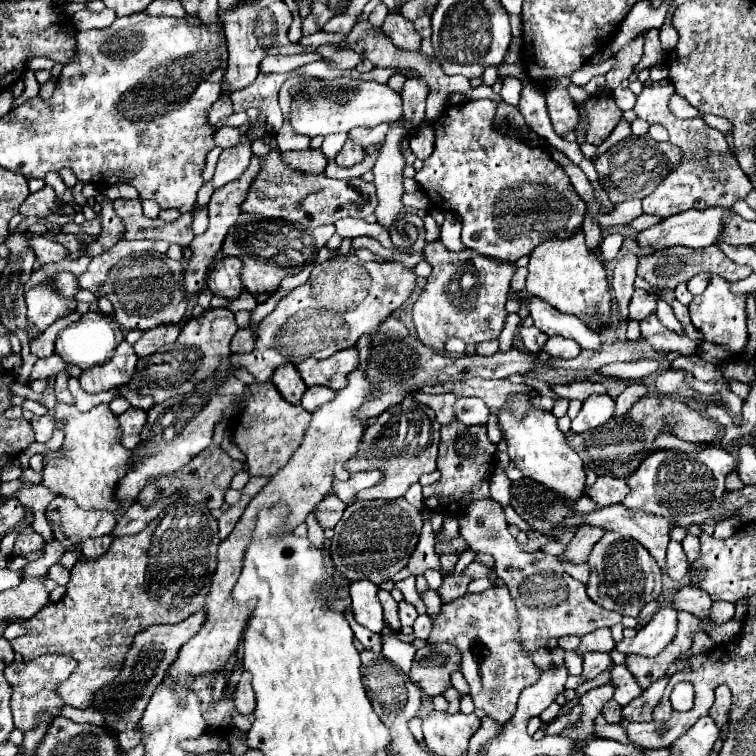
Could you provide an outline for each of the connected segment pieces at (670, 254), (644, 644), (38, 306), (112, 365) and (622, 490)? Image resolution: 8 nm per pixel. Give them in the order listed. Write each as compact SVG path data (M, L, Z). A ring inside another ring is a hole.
M716 244L704 248L704 250L694 250L688 246L670 246L670 248L662 248L662 250L654 250L650 254L640 256L638 260L638 270L636 274L642 276L644 280L648 280L654 288L658 290L674 290L680 282L688 282L692 276L700 274L700 272L708 272L708 274L720 274L726 280L742 280L746 276L752 274L750 266L744 264L736 264L732 262Z
M662 608L652 616L652 620L642 630L638 630L638 634L632 642L622 640L620 644L616 644L616 650L622 654L658 656L658 652L662 652L676 636L676 630L678 630L676 622L678 622L676 610Z
M48 284L36 286L26 292L26 306L28 306L28 322L34 324L38 332L44 332L54 320L68 314L74 308L72 298L60 298Z
M126 340L116 348L116 354L102 366L92 368L90 372L82 372L80 376L80 384L86 392L104 392L116 386L122 386L130 380L134 368L136 368L138 356L132 348L132 344L128 344Z
M598 476L594 486L586 488L584 492L598 506L612 506L612 504L620 504L624 500L624 496L628 494L628 486L626 486L626 480L612 478L612 476Z

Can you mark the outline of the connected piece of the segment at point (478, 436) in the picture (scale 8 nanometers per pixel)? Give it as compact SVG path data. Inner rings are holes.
M452 422L440 428L438 470L442 478L424 488L424 506L444 516L462 516L478 498L490 498L490 476L496 466L496 446L486 436L486 426L460 426Z

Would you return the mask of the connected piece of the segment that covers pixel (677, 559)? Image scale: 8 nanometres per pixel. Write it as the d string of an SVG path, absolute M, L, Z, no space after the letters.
M670 542L668 544L668 554L666 554L666 572L668 572L668 576L672 580L680 582L680 580L686 578L688 568L690 568L690 564L688 564L688 558L686 558L680 542Z

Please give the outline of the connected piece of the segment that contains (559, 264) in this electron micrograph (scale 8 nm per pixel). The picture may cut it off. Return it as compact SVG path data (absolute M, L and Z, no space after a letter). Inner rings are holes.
M578 228L566 240L544 240L530 254L526 290L532 296L546 300L556 306L560 312L574 314L582 320L594 320L598 324L606 324L610 320L610 290L606 280L606 270L598 256L586 246L584 230ZM602 302L602 314L598 314L598 304Z

